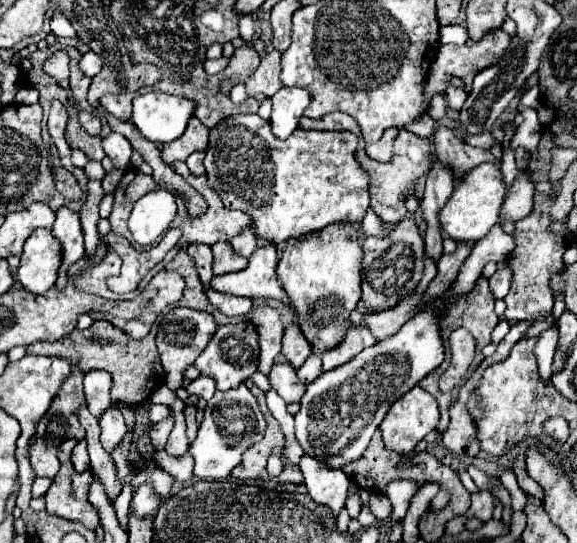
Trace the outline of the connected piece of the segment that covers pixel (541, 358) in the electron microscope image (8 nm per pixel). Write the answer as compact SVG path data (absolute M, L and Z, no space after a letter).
M550 328L544 330L534 346L534 354L536 354L536 362L538 362L538 370L540 376L544 380L550 380L550 366L552 366L552 358L556 352L556 344L558 344L558 330Z

